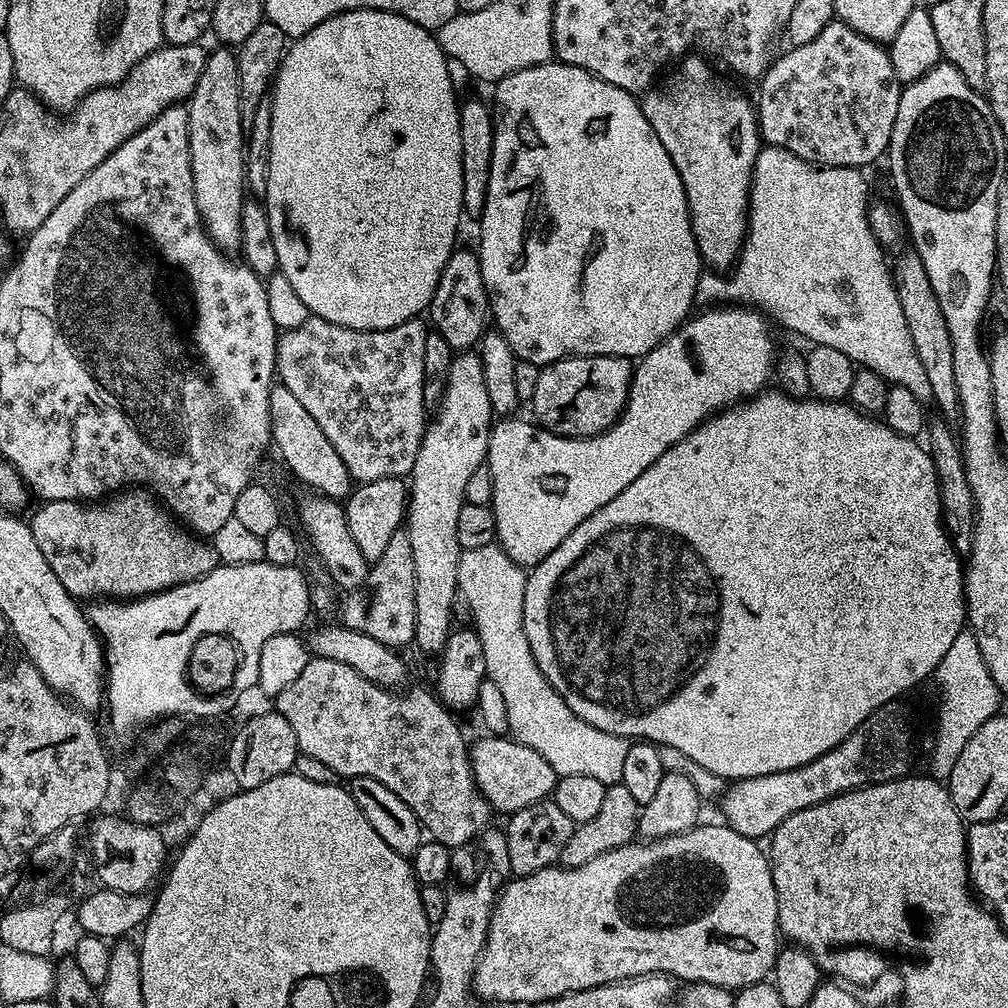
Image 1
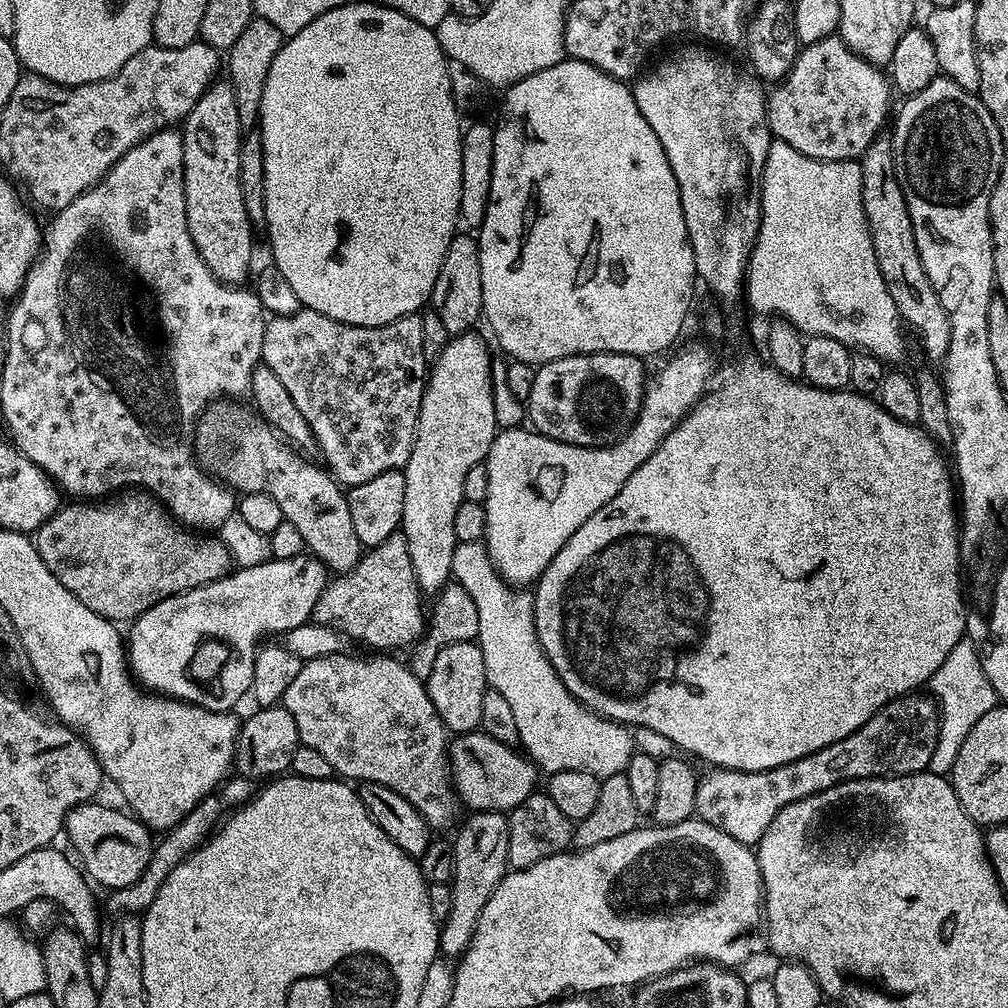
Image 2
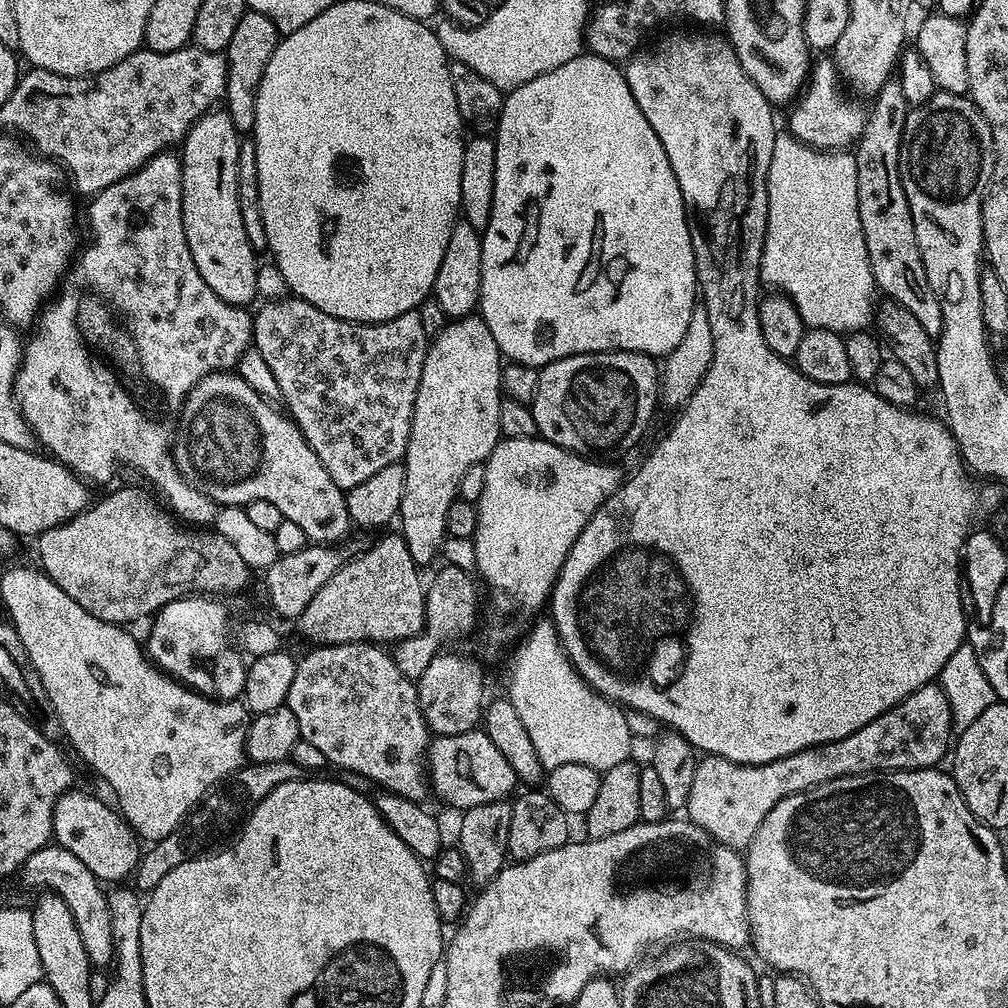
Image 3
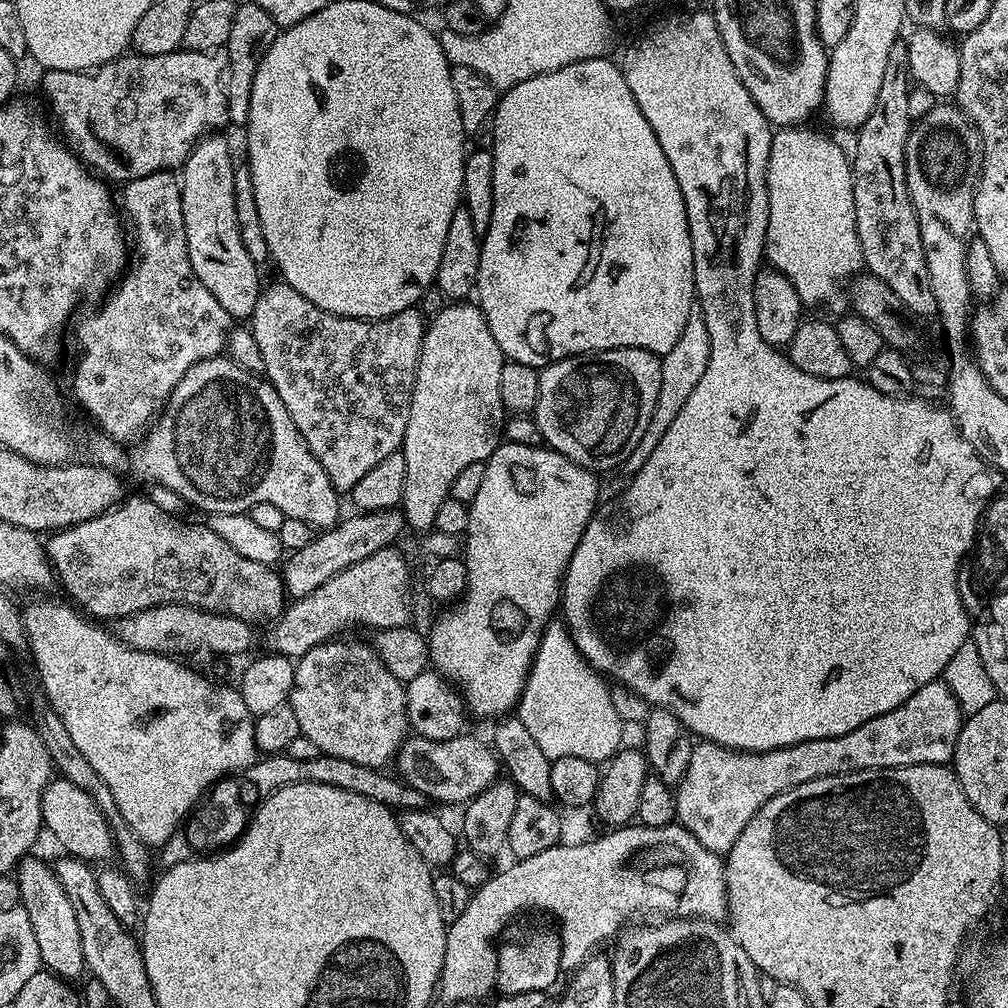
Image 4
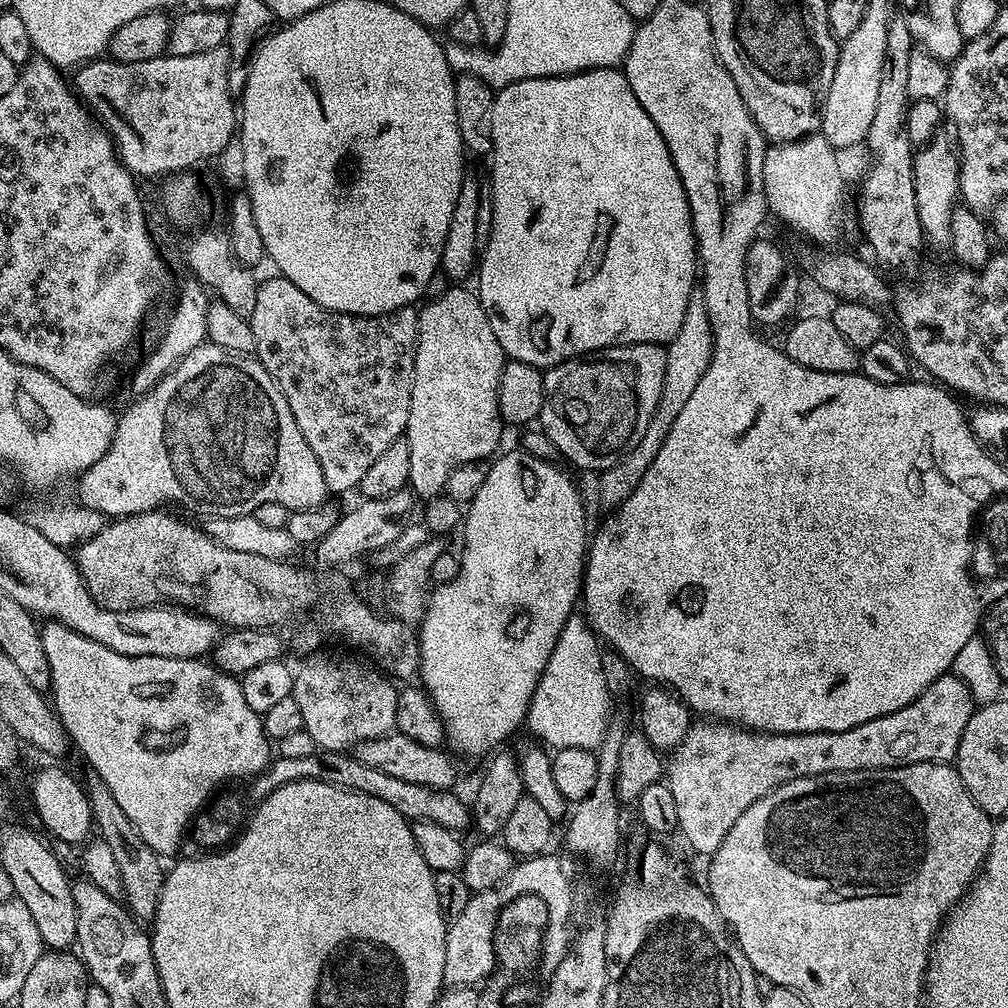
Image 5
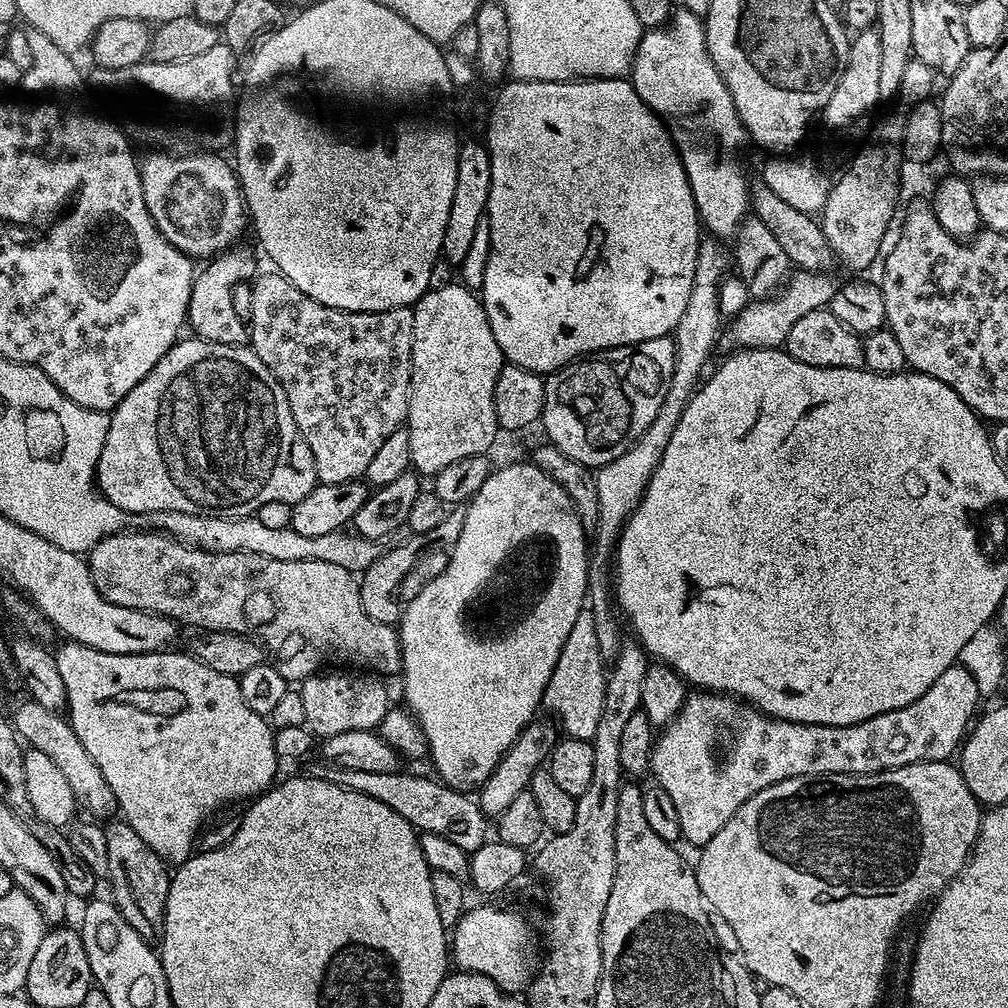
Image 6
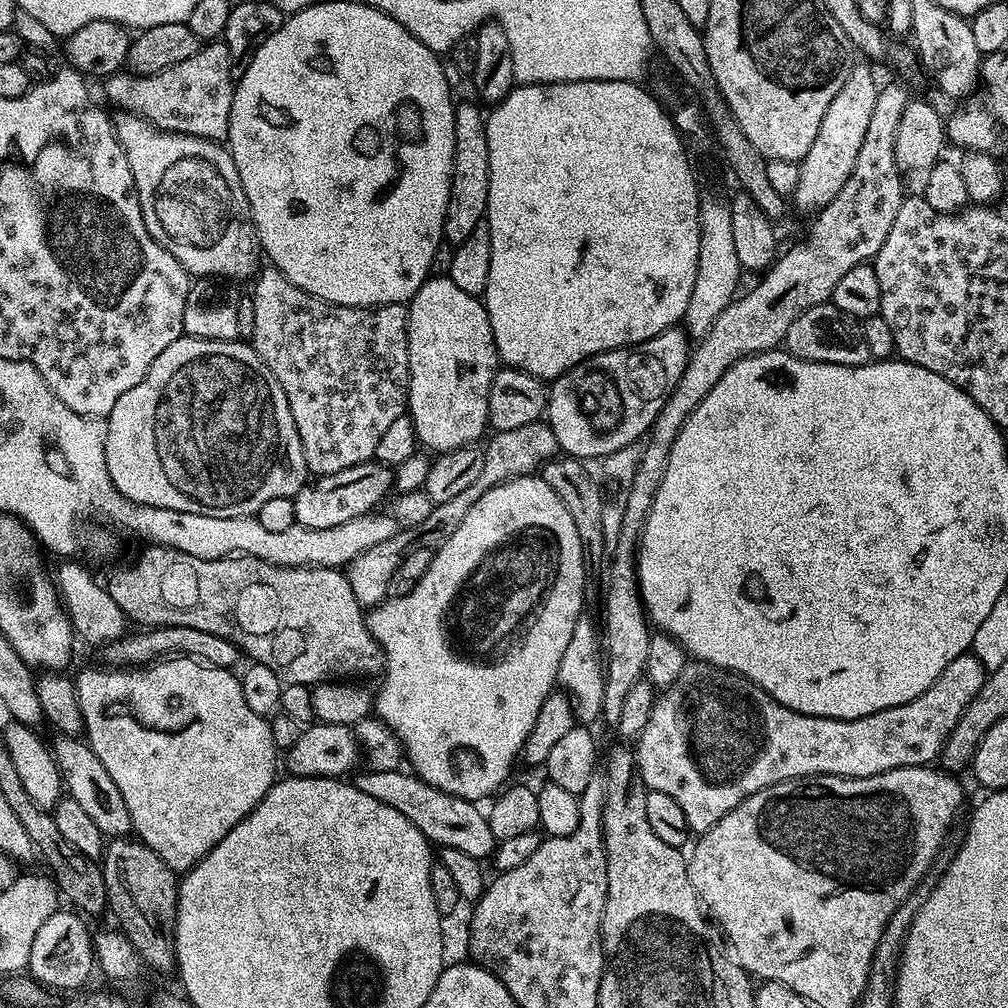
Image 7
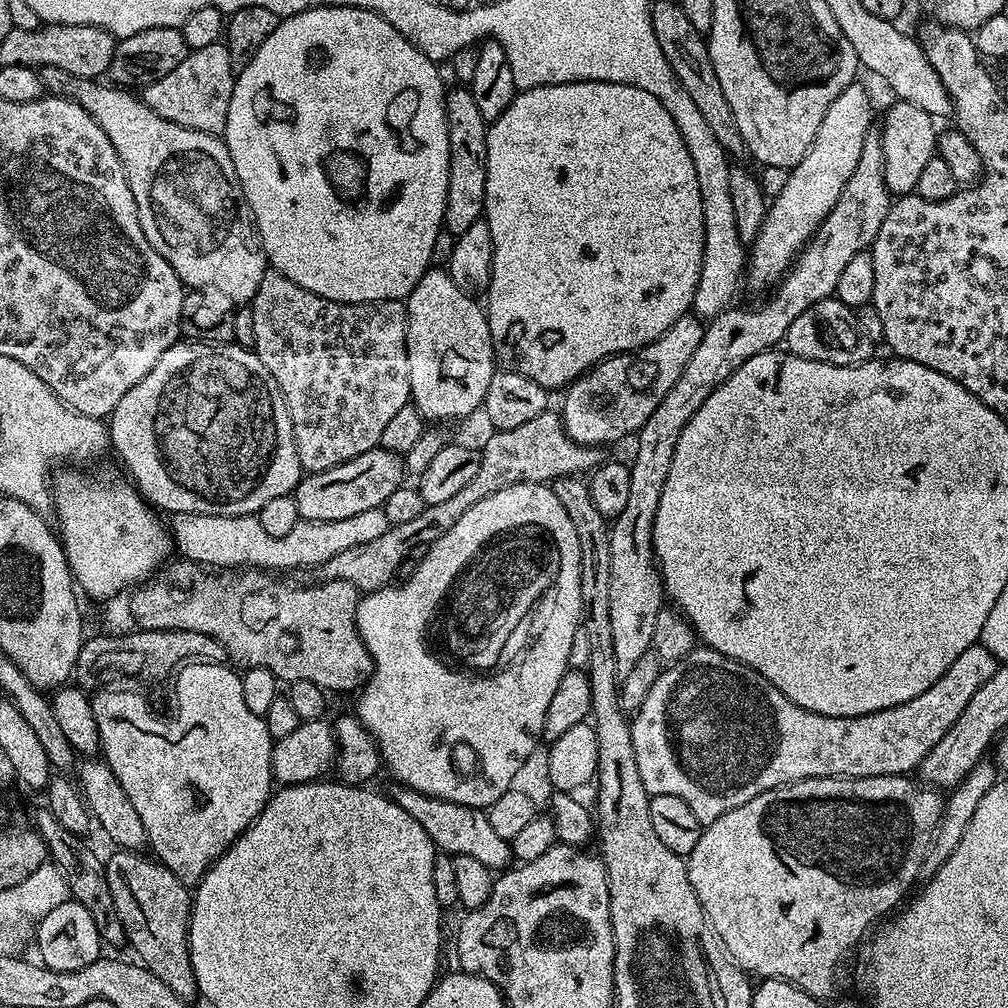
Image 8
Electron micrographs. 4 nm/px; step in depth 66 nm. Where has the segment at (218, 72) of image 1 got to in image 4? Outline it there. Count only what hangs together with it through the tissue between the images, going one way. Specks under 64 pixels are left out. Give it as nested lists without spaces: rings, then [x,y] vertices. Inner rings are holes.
[[[209,134],[196,144],[182,165],[180,176],[183,198],[183,224],[187,254],[198,280],[218,299],[228,316],[238,322],[251,319],[260,297],[259,265],[250,258],[242,242],[241,226],[234,207],[233,170],[235,161],[220,134]]]

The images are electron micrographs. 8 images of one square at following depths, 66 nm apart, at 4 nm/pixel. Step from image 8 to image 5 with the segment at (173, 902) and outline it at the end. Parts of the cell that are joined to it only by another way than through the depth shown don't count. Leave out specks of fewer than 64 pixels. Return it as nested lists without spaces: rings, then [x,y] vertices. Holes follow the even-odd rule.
[[[91,768],[85,769],[82,783],[90,802],[93,823],[98,829],[99,837],[110,846],[113,857],[118,862],[118,870],[121,871],[123,882],[123,899],[129,911],[137,919],[149,921],[156,915],[158,898],[164,885],[166,870],[164,865],[162,866],[163,861],[150,846],[146,845],[146,842],[142,841],[141,835],[134,829],[134,824],[127,818],[122,806],[115,801],[114,794],[106,786],[106,782],[102,782],[102,776],[97,771]]]

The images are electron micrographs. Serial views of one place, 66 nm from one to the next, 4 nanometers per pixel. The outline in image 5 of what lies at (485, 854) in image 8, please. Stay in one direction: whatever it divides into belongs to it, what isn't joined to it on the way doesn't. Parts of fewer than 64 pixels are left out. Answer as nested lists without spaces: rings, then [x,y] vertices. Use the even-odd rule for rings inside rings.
[[[318,750],[306,758],[286,758],[277,755],[263,768],[257,776],[247,781],[248,796],[252,802],[266,799],[274,790],[286,786],[295,780],[309,780],[310,782],[326,782],[330,786],[345,788],[351,792],[370,794],[370,798],[379,798],[389,806],[394,806],[398,814],[405,816],[408,821],[425,820],[436,822],[438,826],[446,826],[451,832],[463,833],[464,827],[472,824],[472,814],[467,803],[464,804],[455,796],[455,791],[430,786],[418,786],[418,782],[402,782],[402,778],[394,778],[390,774],[382,774],[382,770],[374,770],[366,766],[355,755],[348,752],[326,752]]]

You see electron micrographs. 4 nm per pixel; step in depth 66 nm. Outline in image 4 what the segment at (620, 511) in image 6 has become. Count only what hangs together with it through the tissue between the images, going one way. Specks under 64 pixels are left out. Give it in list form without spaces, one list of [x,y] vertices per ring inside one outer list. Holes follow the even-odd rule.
[[[693,306],[690,310],[690,318],[686,318],[686,327],[682,330],[678,343],[674,345],[674,350],[670,350],[661,359],[662,382],[658,386],[658,402],[654,402],[654,414],[646,426],[646,434],[642,434],[638,446],[634,446],[634,450],[628,455],[626,468],[629,468],[629,473],[636,473],[646,462],[646,458],[650,458],[650,450],[654,450],[662,434],[666,434],[666,426],[674,422],[686,398],[690,398],[694,386],[698,386],[702,373],[706,370],[706,362],[710,362],[710,334],[706,334],[706,322],[702,318],[702,310],[698,306]]]

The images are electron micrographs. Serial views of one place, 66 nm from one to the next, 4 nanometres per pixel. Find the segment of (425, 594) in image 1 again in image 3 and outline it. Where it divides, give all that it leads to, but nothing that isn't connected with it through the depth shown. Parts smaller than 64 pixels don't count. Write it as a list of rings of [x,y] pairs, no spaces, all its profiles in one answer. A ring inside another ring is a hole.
[[[479,314],[453,319],[444,325],[437,336],[431,337],[422,366],[422,378],[418,382],[410,442],[402,461],[406,470],[406,490],[402,490],[398,517],[398,531],[404,537],[406,546],[410,546],[410,558],[414,558],[418,566],[425,566],[435,556],[441,555],[448,536],[447,511],[458,499],[462,474],[466,474],[470,466],[483,464],[502,439],[498,426],[502,399],[501,371],[500,347],[498,342],[494,342],[494,334],[490,334],[490,326],[486,326]]]

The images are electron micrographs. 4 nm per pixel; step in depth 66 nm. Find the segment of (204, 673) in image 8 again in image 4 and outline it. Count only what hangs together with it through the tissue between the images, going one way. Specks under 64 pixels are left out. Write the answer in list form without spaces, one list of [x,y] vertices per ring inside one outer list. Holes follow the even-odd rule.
[[[32,600],[28,605],[26,603],[23,605],[24,629],[28,635],[27,651],[32,652],[32,660],[36,663],[37,670],[40,671],[38,684],[44,688],[49,702],[57,711],[58,716],[62,718],[62,723],[66,726],[66,731],[71,735],[72,741],[78,746],[78,750],[82,750],[83,757],[101,775],[102,782],[106,782],[109,786],[122,818],[125,819],[130,830],[144,845],[164,844],[175,832],[177,835],[181,831],[189,812],[200,803],[202,797],[216,781],[239,772],[241,768],[250,767],[258,759],[254,742],[256,721],[252,711],[246,706],[246,702],[242,702],[242,694],[235,687],[227,688],[224,684],[215,684],[214,681],[207,680],[202,673],[195,672],[194,669],[187,668],[184,664],[179,664],[176,661],[179,659],[173,658],[171,655],[143,652],[137,648],[131,648],[128,644],[123,644],[109,629],[107,632],[104,629],[107,627],[93,622],[87,615],[77,611],[71,603],[68,604],[59,604],[56,600]]]

